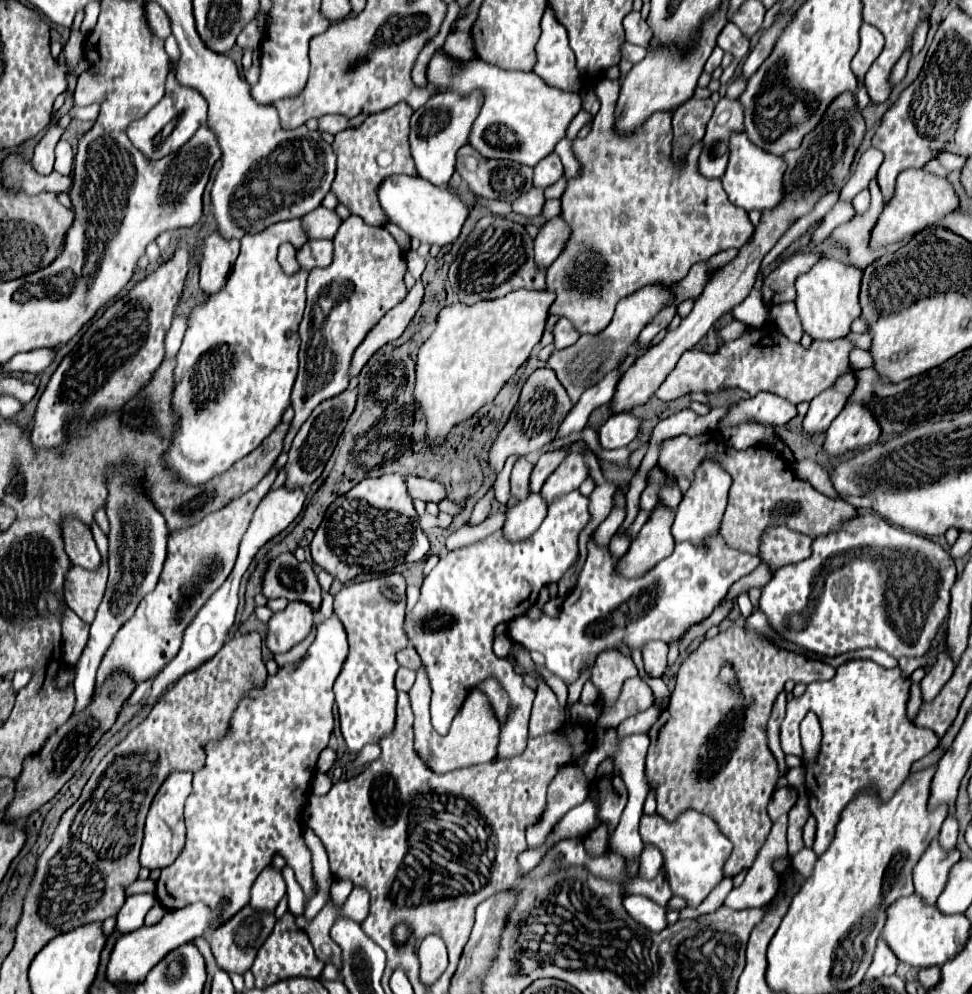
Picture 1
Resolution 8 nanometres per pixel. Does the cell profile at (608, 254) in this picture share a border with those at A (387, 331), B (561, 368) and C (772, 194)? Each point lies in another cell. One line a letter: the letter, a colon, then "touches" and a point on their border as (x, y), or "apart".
A: apart
B: touches (621, 299)
C: touches (730, 199)

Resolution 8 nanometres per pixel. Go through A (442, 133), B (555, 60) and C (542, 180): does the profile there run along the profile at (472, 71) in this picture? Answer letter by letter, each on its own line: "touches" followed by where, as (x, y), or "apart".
A: touches (465, 98)
B: touches (552, 85)
C: touches (541, 159)

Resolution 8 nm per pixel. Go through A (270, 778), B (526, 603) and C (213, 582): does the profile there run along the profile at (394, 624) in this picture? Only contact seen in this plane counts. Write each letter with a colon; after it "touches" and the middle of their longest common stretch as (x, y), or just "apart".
A: touches (345, 658)
B: touches (404, 628)
C: apart

